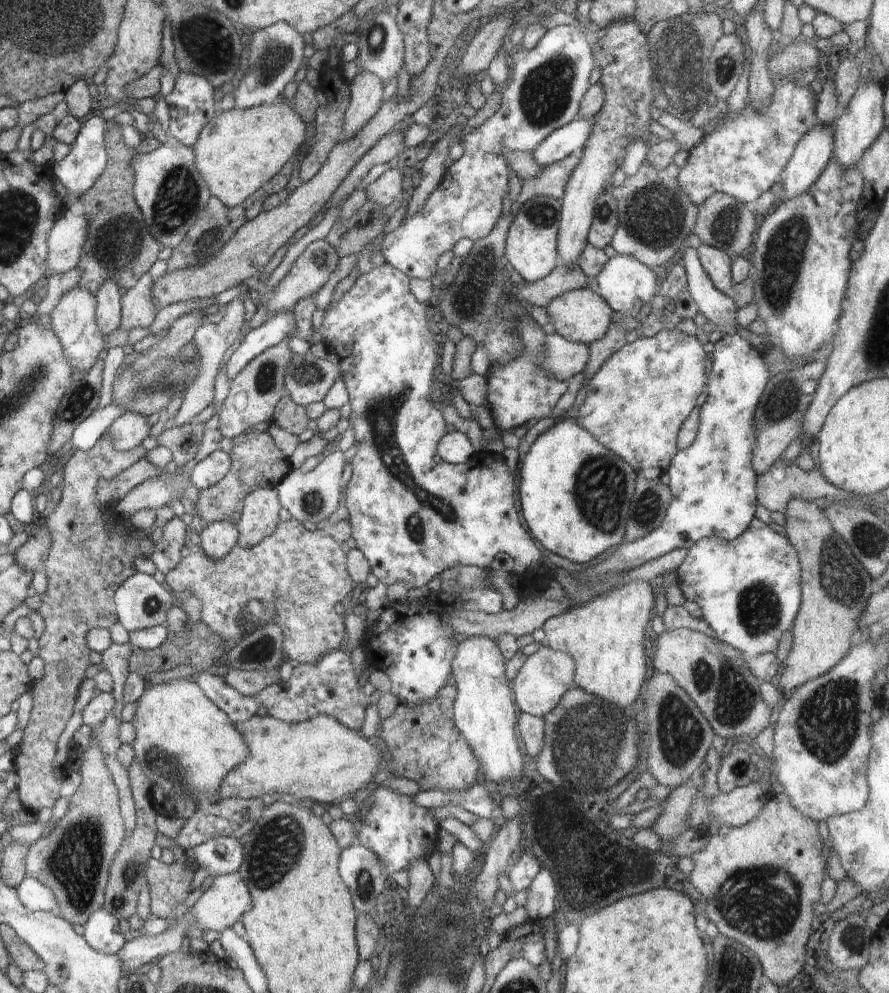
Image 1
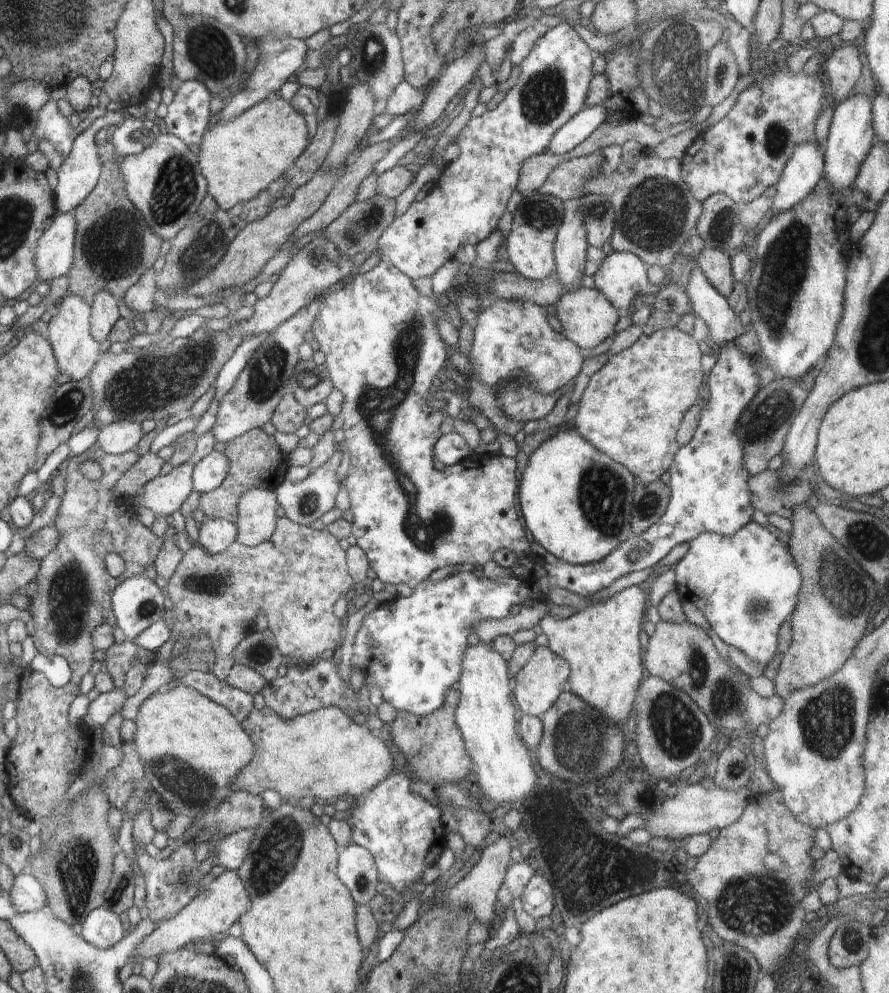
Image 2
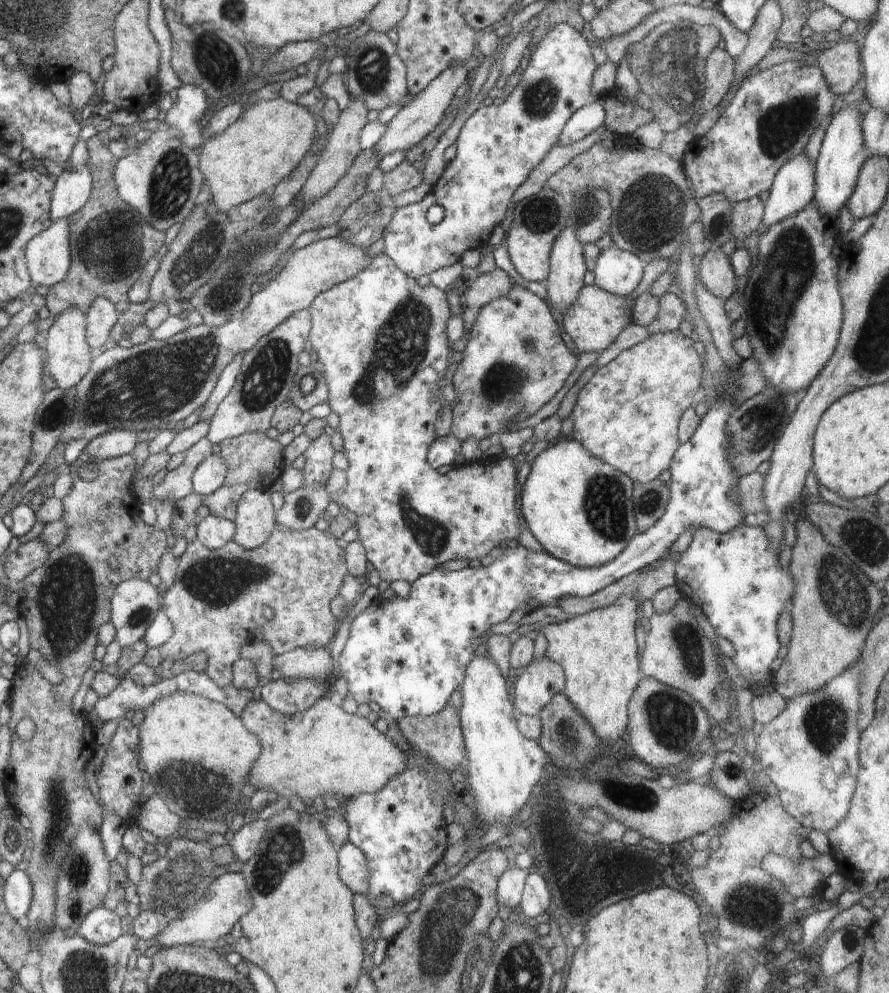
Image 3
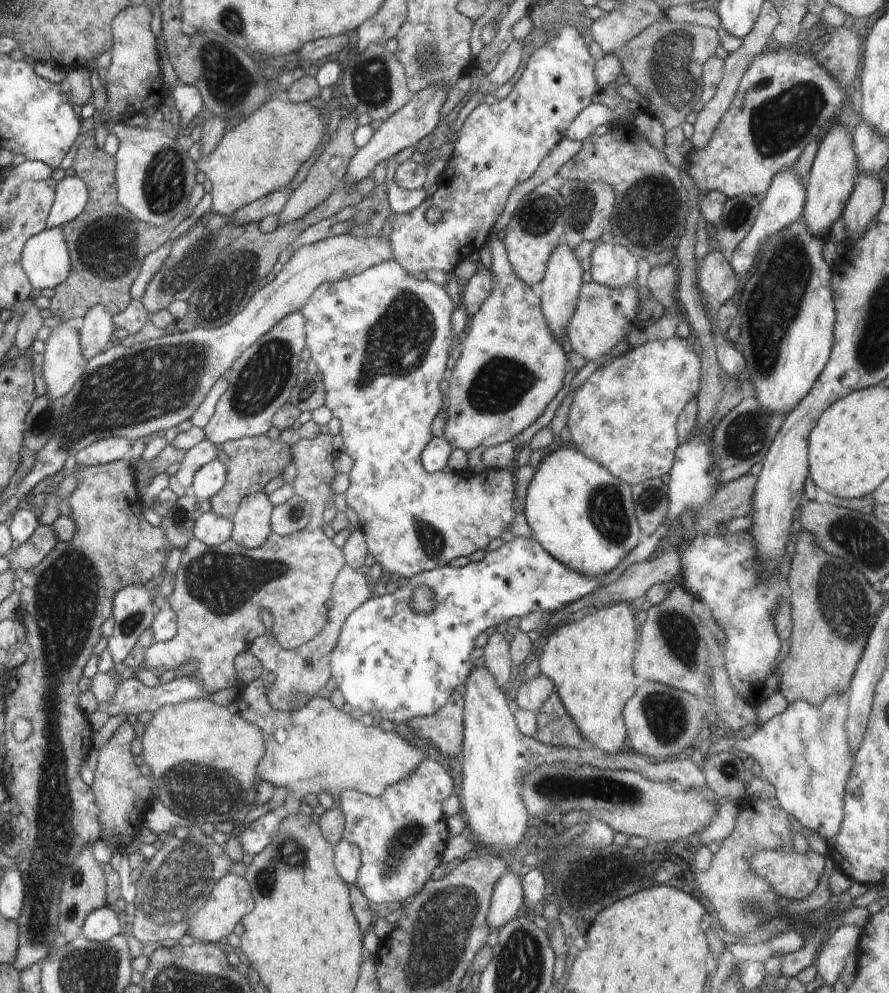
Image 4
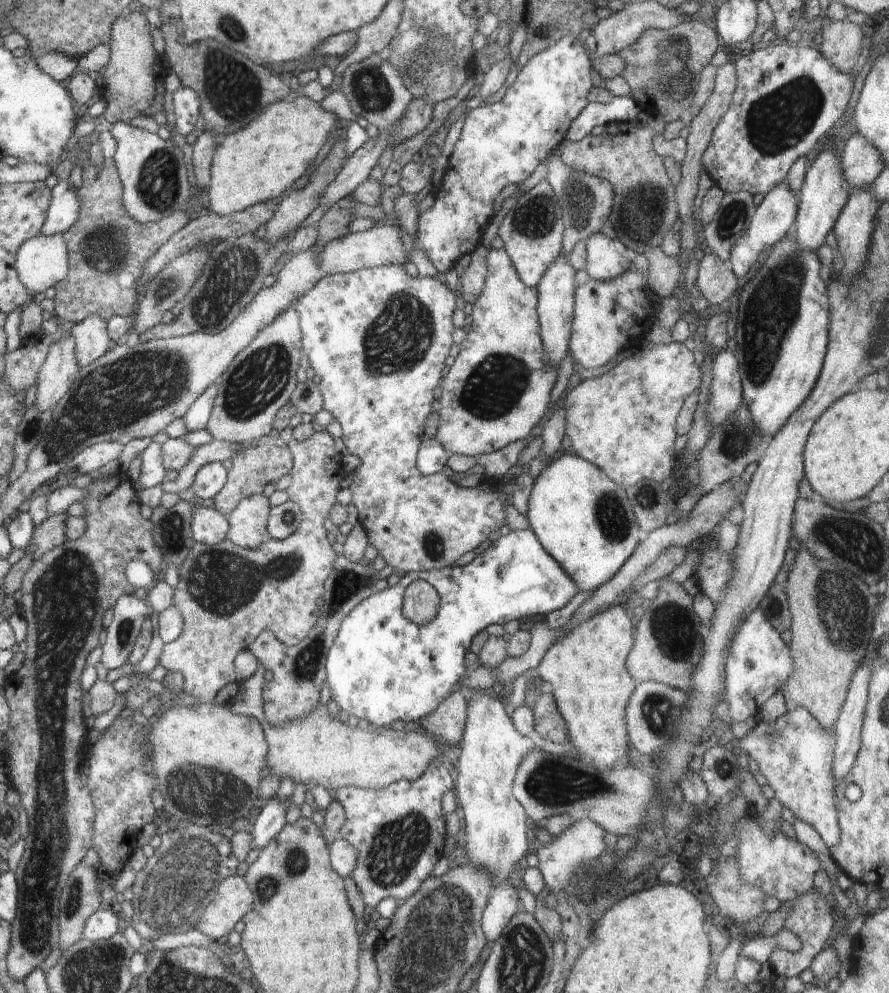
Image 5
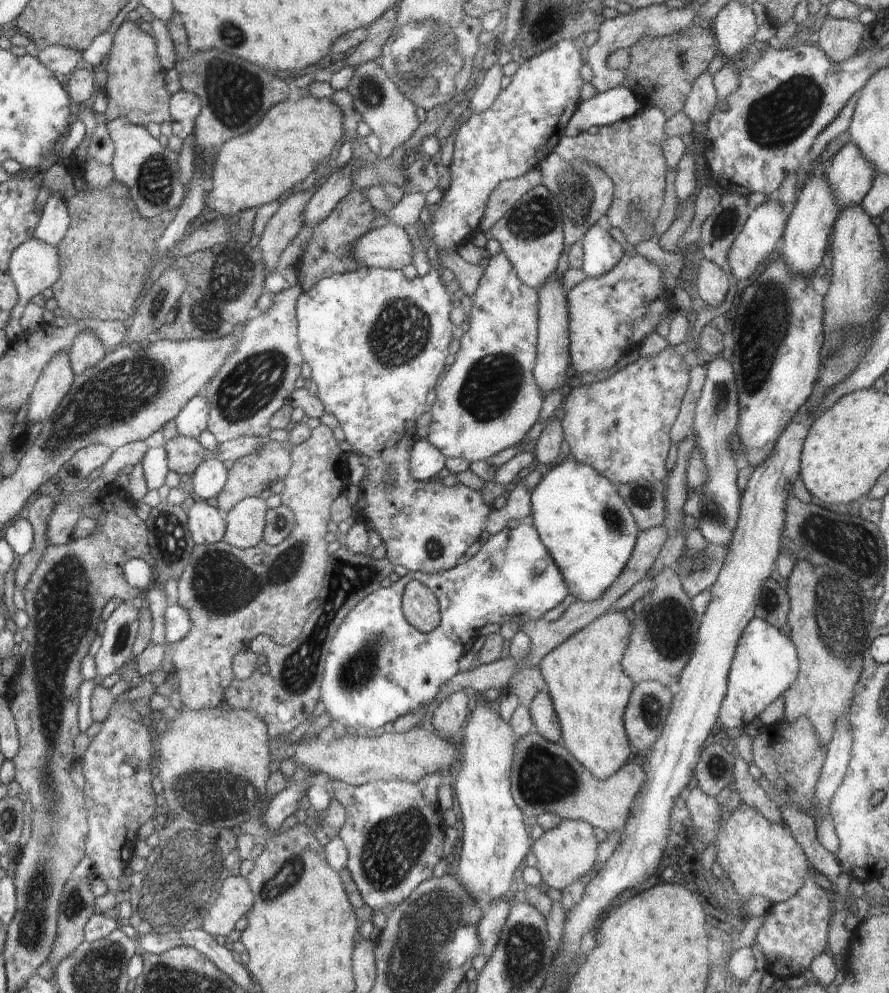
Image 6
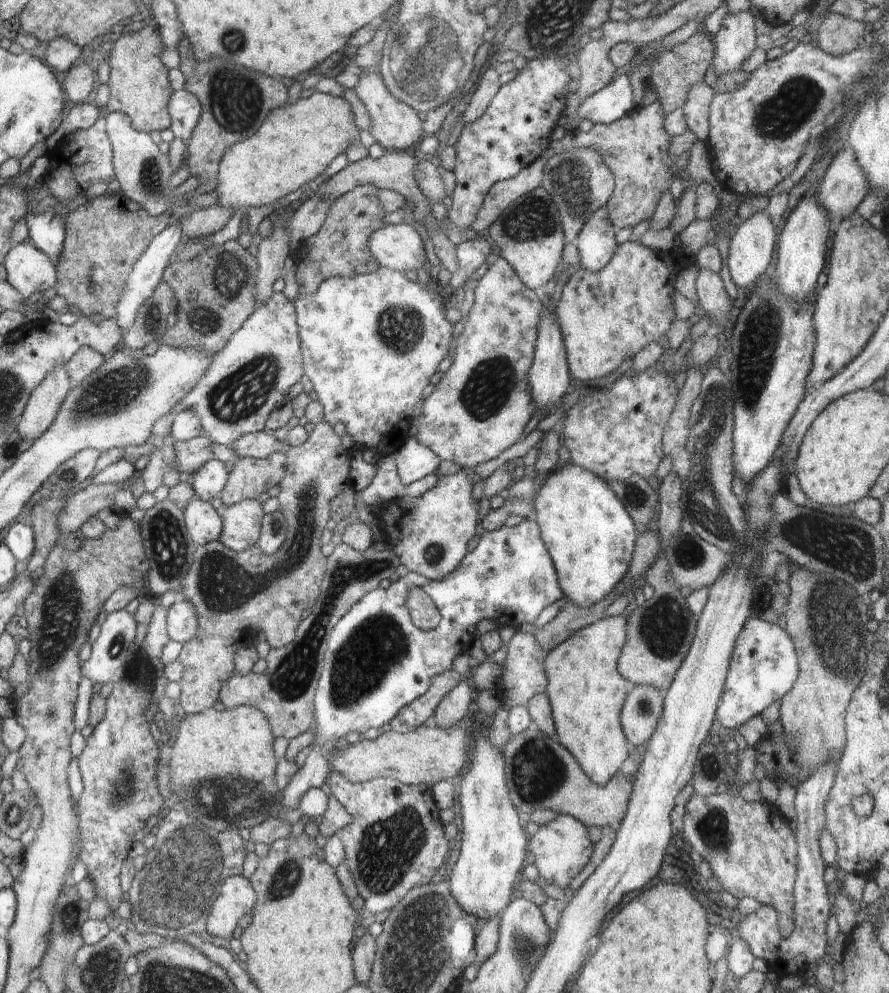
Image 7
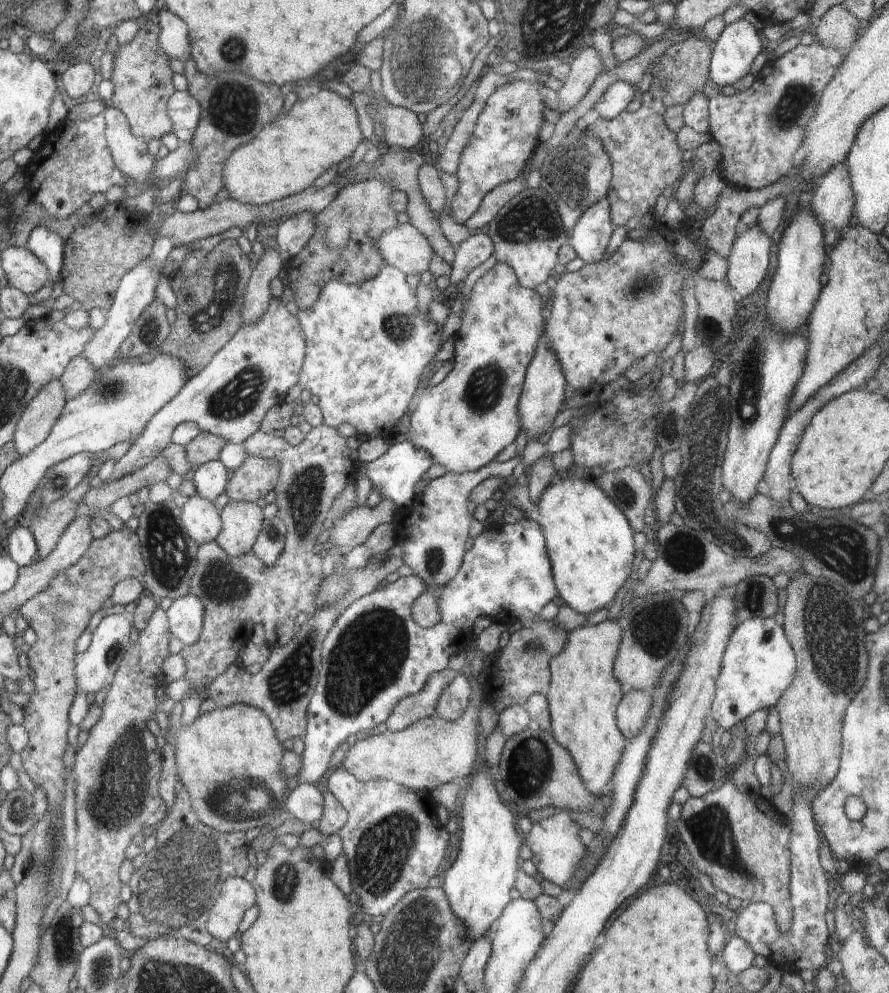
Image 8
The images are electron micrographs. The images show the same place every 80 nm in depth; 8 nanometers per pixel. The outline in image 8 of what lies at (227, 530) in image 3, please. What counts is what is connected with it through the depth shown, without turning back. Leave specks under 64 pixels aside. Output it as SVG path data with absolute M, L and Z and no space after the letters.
M192 496L181 508L181 520L186 532L196 544L205 544L218 539L220 512L210 500Z

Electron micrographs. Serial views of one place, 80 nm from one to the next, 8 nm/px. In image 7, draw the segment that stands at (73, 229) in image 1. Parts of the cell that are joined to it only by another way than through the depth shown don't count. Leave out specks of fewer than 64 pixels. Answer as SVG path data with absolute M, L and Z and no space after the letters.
M32 243L14 244L3 262L7 281L22 295L22 303L36 292L55 286L58 279L56 267L50 257Z

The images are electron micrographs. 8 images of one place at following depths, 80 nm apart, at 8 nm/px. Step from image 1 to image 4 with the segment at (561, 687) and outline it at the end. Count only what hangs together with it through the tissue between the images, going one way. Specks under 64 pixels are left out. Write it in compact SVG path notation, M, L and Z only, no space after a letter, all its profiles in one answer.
M541 672L535 678L521 682L516 698L512 700L514 702L512 705L514 708L537 714L542 704L548 700L550 694L555 690L552 679Z

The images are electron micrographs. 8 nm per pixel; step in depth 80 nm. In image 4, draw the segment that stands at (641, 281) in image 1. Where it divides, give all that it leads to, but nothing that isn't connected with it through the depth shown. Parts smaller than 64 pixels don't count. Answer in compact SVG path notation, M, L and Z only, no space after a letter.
M595 242L591 252L592 280L599 285L621 289L638 278L638 257L618 242Z

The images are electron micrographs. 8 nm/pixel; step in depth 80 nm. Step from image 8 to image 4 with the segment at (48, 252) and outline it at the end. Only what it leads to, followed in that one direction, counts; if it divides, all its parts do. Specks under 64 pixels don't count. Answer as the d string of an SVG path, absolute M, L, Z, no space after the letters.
M69 172L57 182L56 200L51 207L47 228L62 227L82 214L88 202L88 187L76 173Z

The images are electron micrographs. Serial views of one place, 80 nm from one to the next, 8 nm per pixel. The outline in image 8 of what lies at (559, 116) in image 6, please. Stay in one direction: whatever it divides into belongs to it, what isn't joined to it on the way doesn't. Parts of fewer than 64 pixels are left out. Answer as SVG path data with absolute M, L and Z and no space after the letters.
M532 80L508 82L508 84L500 86L486 100L486 106L482 108L482 112L476 120L472 138L460 154L460 164L458 164L458 170L455 174L458 178L459 187L454 200L449 203L449 213L455 222L464 225L464 222L478 211L486 194L492 192L494 188L498 188L500 184L515 180L524 170L527 160L532 156L534 148L538 146L538 128L540 128L542 120L545 119L542 115L545 104L542 101L542 96L540 96L540 88L538 88L540 82L537 83Z

